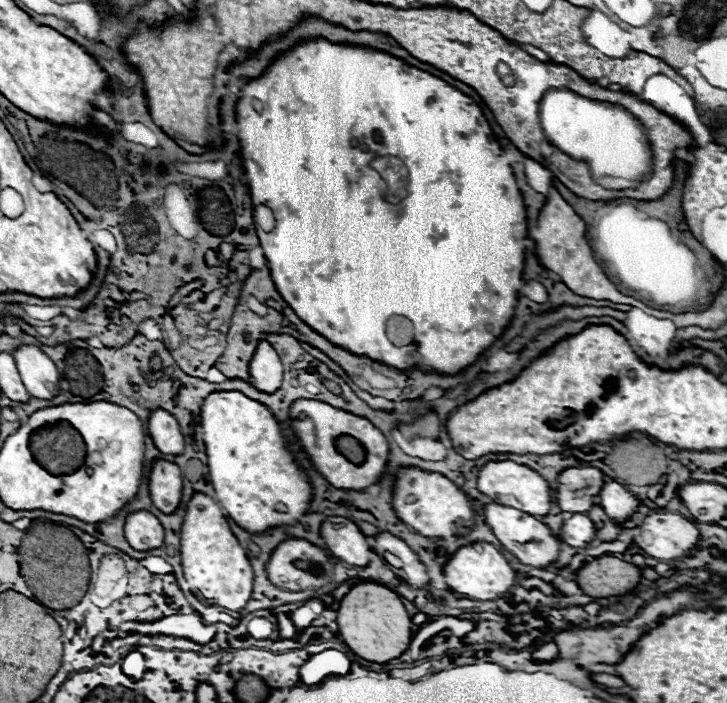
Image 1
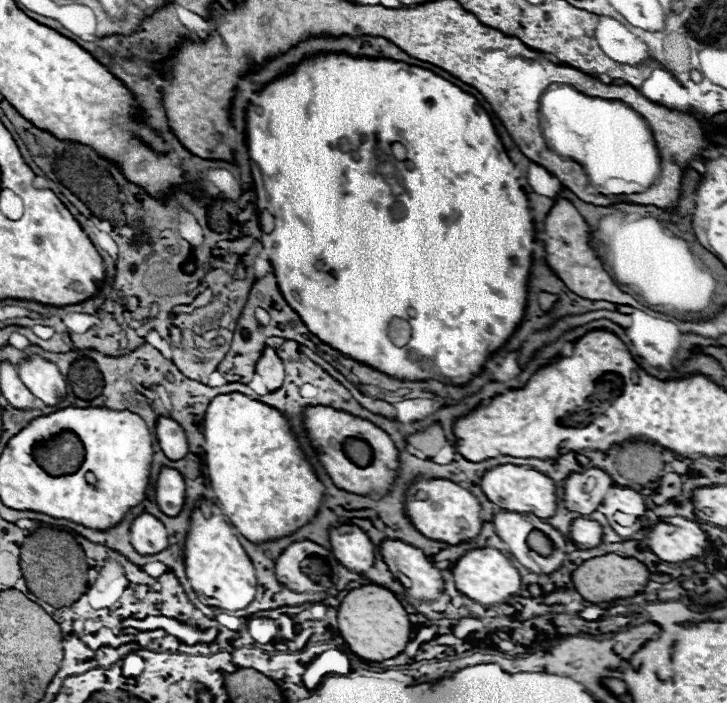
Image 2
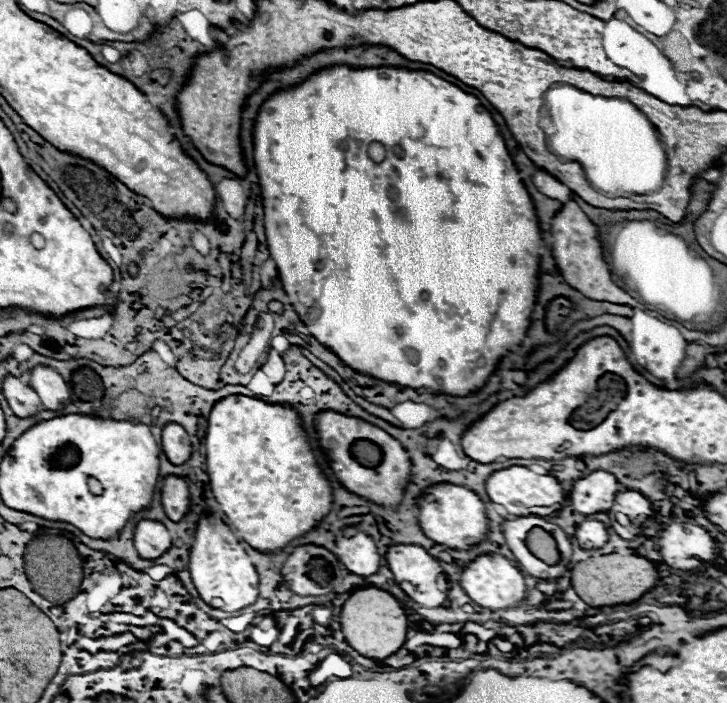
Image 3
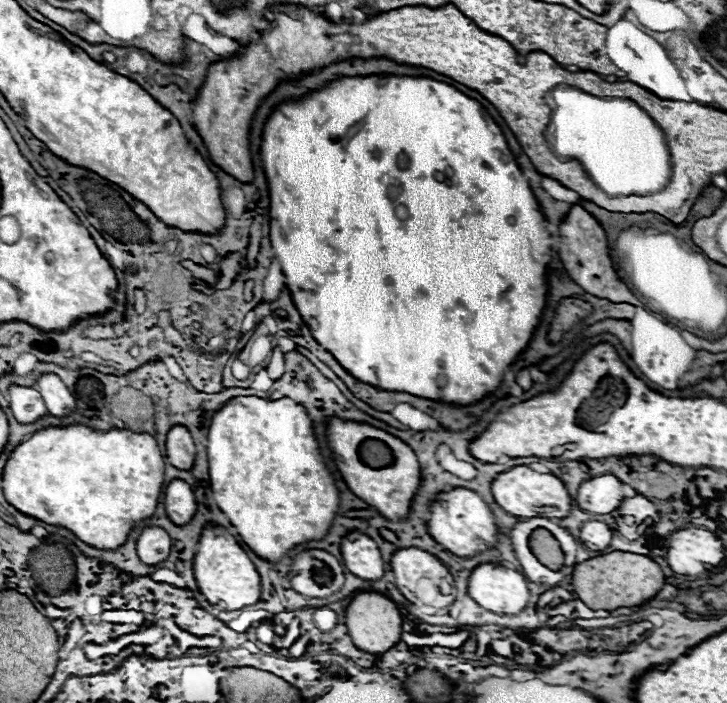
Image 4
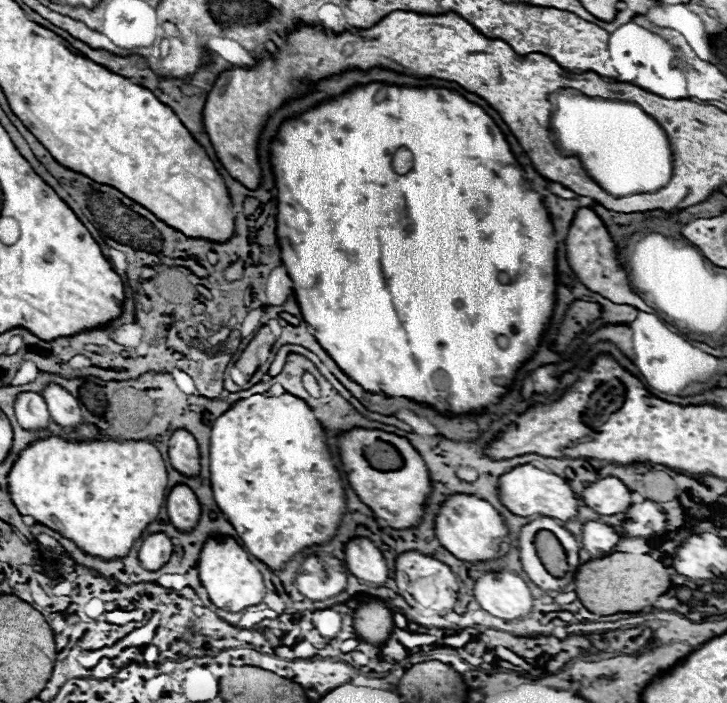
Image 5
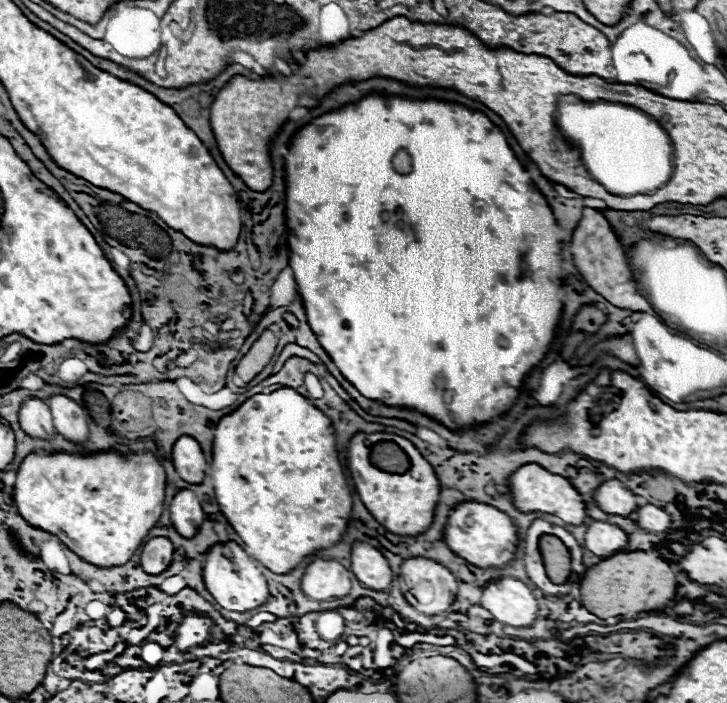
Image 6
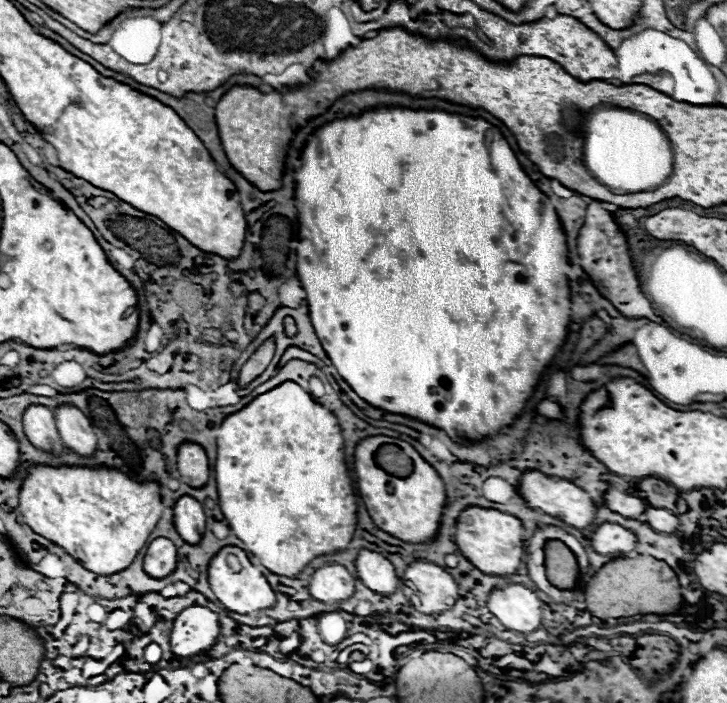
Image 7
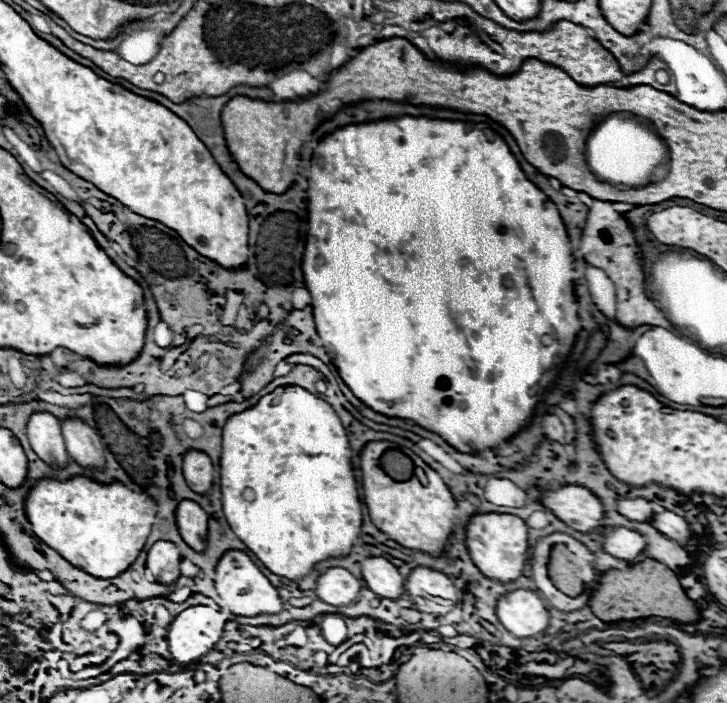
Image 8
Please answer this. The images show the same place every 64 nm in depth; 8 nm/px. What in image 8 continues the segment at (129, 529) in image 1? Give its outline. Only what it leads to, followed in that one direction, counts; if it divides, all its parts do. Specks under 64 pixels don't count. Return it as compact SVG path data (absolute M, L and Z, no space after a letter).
M158 540L148 550L146 568L160 584L174 584L180 578L180 552L174 542Z

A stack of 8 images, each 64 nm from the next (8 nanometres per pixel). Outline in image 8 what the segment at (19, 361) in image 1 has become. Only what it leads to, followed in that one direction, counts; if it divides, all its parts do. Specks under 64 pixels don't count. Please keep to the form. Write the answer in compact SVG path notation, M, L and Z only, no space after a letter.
M64 420L62 434L64 434L66 450L76 464L80 464L82 468L104 470L106 466L104 446L94 428L90 428L80 420Z

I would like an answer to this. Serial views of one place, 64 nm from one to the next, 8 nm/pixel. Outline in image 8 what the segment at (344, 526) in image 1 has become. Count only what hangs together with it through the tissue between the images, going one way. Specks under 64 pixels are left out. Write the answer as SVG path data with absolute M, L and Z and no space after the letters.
M384 558L364 560L364 582L374 594L388 600L398 600L406 590L398 568Z

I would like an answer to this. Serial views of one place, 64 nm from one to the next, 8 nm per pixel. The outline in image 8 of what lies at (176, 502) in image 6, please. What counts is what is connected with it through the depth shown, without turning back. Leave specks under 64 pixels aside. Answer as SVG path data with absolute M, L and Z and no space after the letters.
M180 502L176 510L176 524L184 542L192 550L204 552L208 542L208 514L196 502Z

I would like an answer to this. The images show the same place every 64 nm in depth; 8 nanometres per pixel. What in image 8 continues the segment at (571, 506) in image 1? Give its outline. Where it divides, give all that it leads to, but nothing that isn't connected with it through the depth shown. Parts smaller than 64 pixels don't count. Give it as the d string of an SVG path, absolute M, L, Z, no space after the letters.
M618 498L616 502L618 506L618 512L624 514L628 520L634 520L634 522L650 522L652 516L656 514L656 504L650 502L650 500L644 500L644 498L634 498L634 500L628 500L628 498Z

